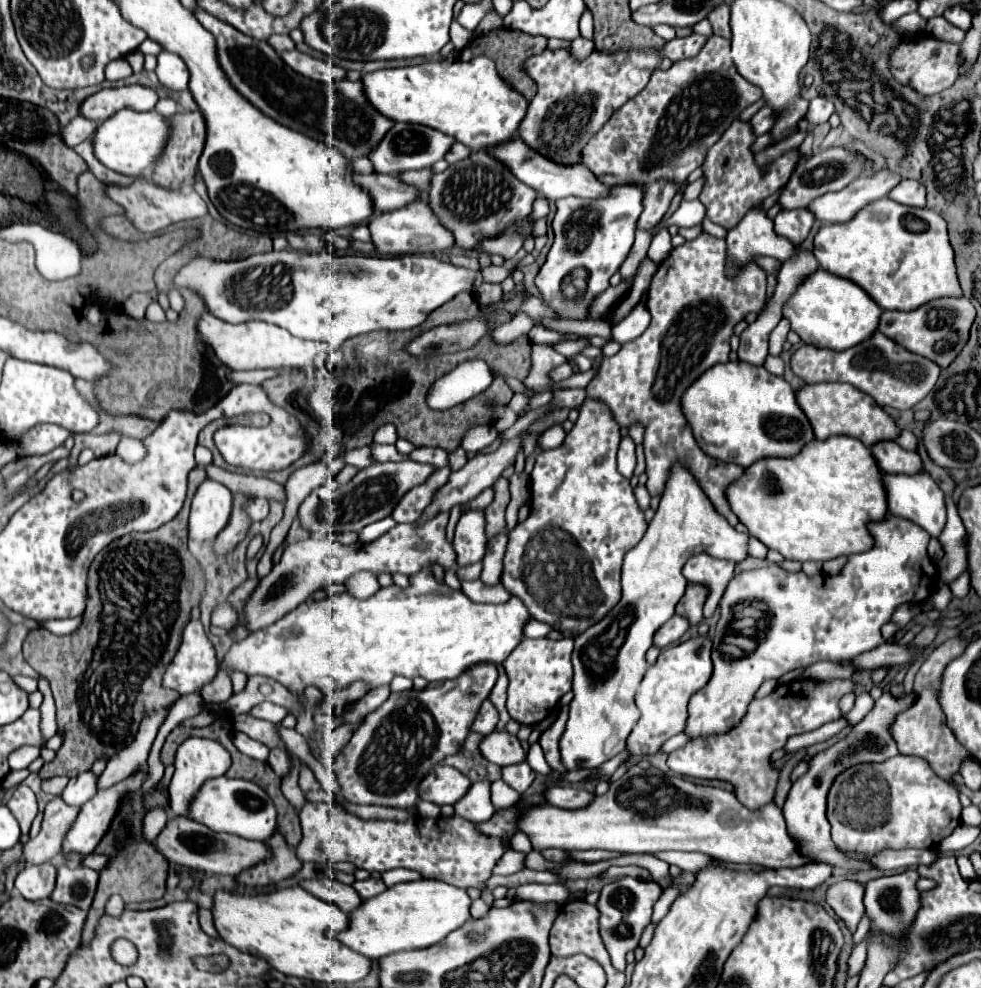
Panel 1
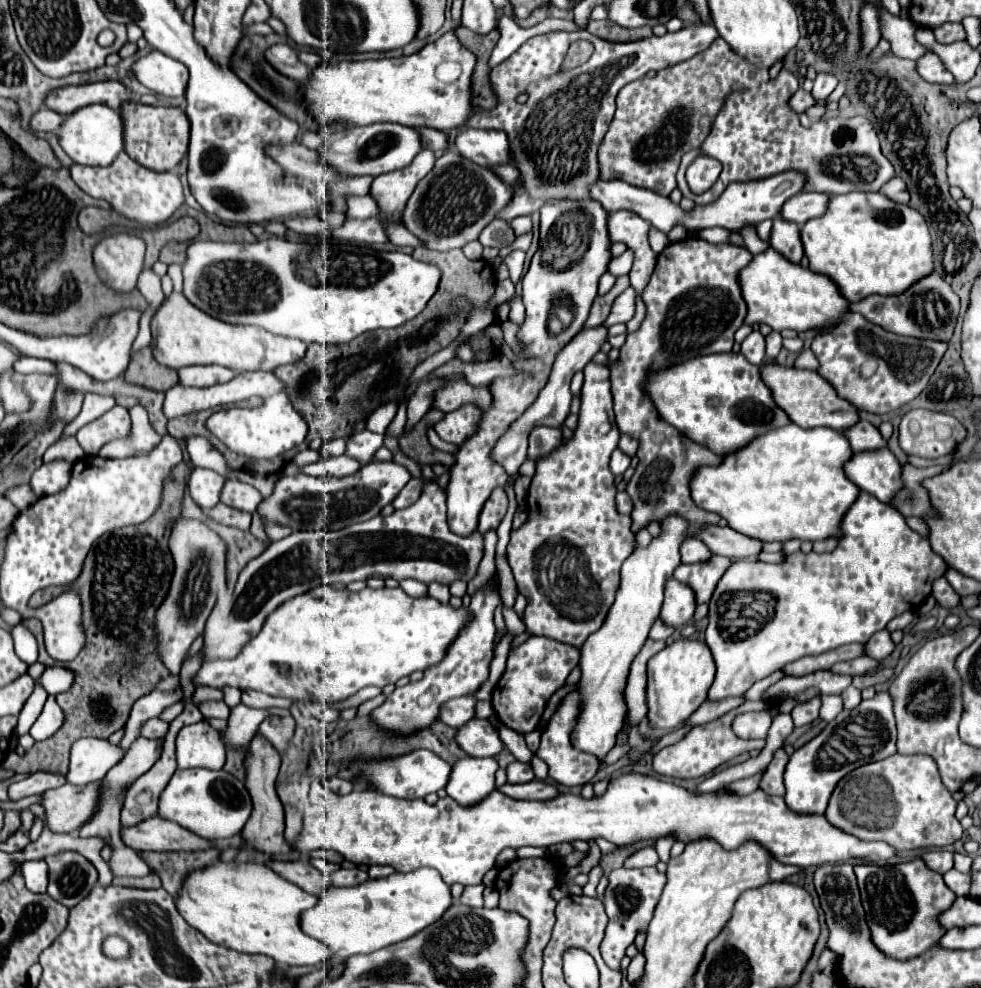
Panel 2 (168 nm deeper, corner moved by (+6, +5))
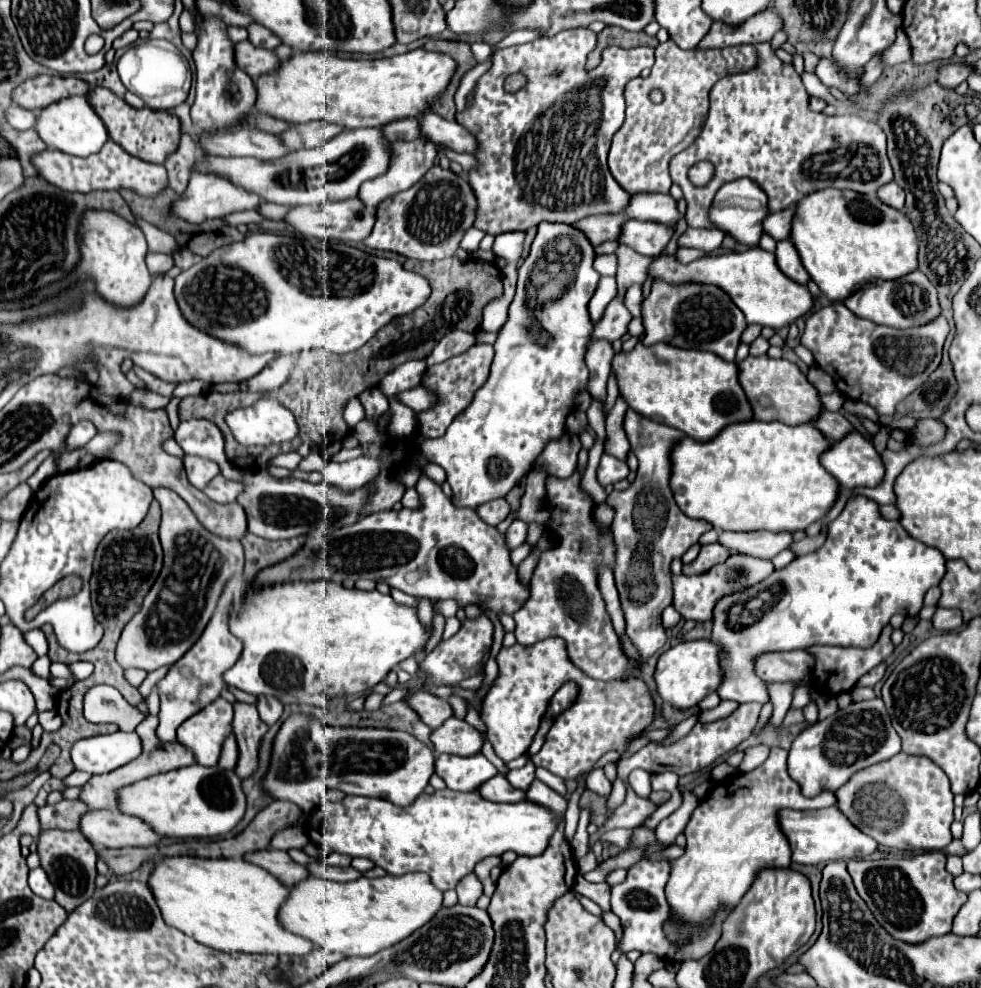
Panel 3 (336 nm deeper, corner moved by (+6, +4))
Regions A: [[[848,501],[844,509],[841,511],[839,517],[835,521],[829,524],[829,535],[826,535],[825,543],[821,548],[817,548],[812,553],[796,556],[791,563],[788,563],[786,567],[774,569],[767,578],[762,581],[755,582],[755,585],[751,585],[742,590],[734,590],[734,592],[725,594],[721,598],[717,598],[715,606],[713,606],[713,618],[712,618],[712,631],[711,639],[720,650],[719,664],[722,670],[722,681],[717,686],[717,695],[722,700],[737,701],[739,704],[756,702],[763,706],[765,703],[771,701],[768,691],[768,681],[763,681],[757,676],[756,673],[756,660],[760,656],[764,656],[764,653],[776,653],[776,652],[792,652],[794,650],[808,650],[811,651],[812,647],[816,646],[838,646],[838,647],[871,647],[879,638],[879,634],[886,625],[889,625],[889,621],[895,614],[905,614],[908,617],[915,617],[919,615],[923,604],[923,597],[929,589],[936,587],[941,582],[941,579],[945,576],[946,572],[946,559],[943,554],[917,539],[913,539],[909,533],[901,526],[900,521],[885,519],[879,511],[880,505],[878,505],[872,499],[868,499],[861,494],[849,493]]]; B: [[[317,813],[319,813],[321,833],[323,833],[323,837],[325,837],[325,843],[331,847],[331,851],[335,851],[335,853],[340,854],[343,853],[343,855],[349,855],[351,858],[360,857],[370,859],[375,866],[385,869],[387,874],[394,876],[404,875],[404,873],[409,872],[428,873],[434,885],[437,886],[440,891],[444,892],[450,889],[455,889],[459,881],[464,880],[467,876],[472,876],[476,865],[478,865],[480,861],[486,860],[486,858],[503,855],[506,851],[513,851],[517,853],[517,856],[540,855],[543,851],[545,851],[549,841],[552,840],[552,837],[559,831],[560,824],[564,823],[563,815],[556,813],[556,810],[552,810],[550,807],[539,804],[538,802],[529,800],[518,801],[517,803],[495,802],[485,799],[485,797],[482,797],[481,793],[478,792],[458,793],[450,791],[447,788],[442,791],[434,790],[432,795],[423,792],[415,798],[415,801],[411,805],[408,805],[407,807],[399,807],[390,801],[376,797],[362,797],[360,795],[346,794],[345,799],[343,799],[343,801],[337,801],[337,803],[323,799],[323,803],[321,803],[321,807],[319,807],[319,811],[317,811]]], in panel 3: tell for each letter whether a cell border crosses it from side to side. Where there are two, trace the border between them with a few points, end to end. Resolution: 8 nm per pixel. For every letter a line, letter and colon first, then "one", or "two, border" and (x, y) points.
A: one
B: one

